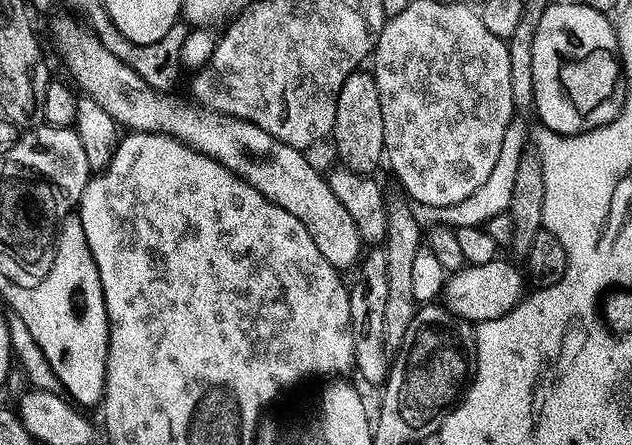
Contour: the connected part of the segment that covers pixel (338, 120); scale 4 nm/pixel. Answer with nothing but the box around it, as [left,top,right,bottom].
[330,69,385,175]

